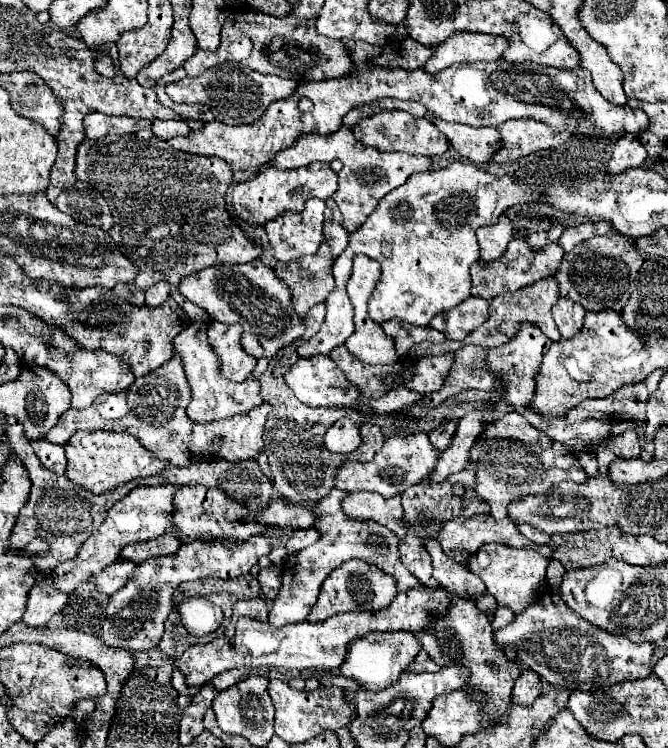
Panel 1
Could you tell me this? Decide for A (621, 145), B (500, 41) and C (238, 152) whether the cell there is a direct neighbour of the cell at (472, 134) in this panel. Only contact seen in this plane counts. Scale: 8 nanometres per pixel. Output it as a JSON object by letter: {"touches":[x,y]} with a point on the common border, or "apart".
{"A":"apart","B":"apart","C":{"touches":[465,123]}}

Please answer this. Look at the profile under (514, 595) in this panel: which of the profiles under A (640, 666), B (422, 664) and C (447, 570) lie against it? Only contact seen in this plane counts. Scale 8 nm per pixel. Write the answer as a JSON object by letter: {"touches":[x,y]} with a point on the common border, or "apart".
{"A":{"touches":[530,604]},"B":"apart","C":{"touches":[477,576]}}

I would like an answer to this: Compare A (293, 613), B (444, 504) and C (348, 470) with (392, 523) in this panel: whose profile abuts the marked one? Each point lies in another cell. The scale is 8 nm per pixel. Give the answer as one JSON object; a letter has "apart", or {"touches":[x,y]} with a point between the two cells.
{"A":{"touches":[368,519]},"B":{"touches":[401,504]},"C":{"touches":[376,493]}}

